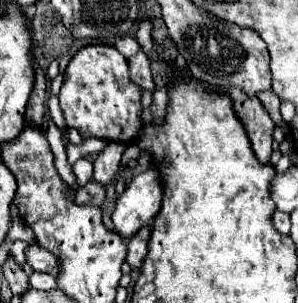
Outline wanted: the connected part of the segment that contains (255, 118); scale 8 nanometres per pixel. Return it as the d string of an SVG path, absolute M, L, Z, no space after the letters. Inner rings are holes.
M230 87L228 93L234 101L236 115L240 117L240 121L246 127L246 133L250 137L250 143L252 143L252 149L254 149L258 161L268 163L270 153L272 153L272 141L274 141L272 117L268 115L268 111L264 109L264 105L260 103L258 97L244 95L244 91L240 91L240 87Z

